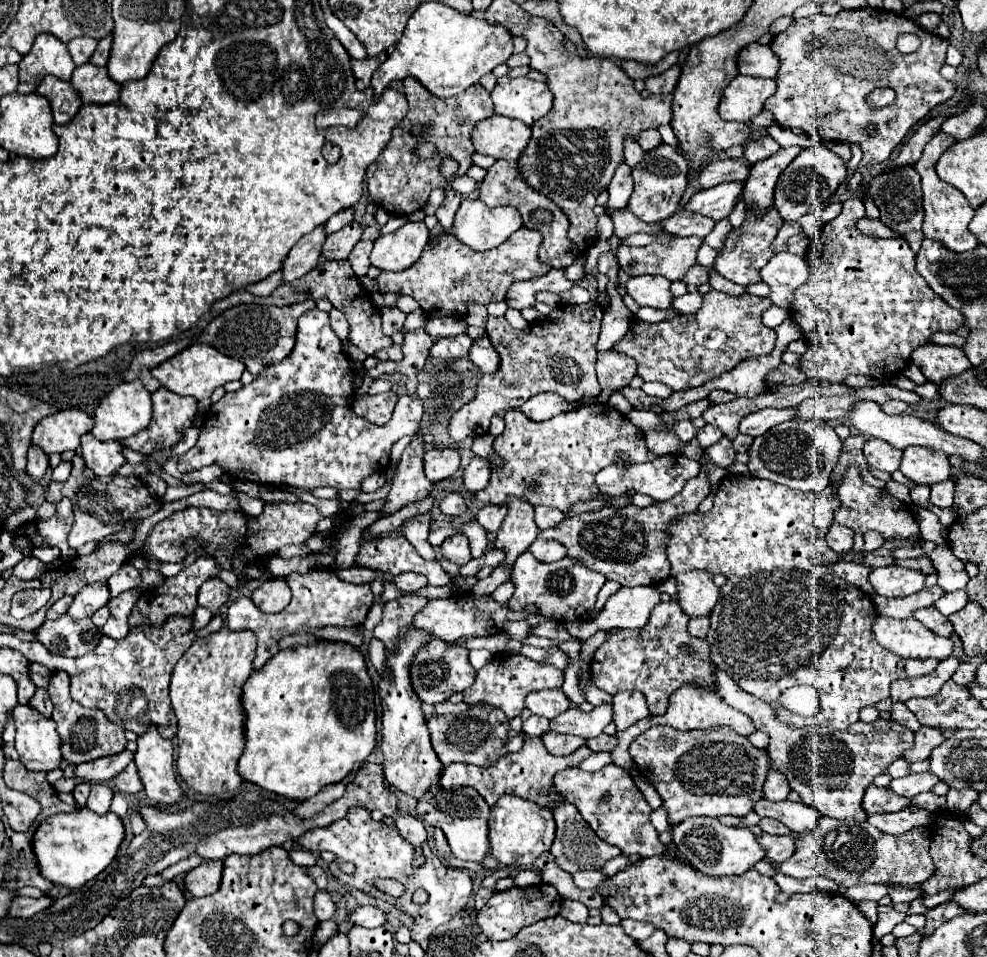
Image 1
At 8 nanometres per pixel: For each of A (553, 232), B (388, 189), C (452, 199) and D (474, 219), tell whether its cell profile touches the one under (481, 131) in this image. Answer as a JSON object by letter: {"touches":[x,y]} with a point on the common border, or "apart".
{"A":{"touches":[507,160]},"B":{"touches":[473,129]},"C":"apart","D":"apart"}

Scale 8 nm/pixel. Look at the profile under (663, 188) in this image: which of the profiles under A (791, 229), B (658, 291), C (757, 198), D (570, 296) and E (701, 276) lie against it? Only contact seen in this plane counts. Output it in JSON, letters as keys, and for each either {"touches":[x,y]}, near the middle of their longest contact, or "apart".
{"A":"apart","B":"apart","C":"apart","D":"apart","E":"apart"}

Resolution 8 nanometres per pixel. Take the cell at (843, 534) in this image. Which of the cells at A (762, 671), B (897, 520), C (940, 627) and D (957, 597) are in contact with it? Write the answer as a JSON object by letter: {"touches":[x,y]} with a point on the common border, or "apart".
{"A":{"touches":[830,546]},"B":{"touches":[845,526]},"C":"apart","D":"apart"}

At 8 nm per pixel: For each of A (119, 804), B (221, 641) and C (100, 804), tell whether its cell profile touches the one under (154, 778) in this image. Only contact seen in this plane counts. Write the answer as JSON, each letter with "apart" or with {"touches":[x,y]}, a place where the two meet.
{"A":"apart","B":{"touches":[175,767]},"C":"apart"}

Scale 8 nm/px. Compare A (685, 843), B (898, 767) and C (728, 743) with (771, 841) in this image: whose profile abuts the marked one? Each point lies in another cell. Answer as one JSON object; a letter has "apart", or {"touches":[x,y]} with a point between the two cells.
{"A":{"touches":[761,846]},"B":"apart","C":"apart"}

